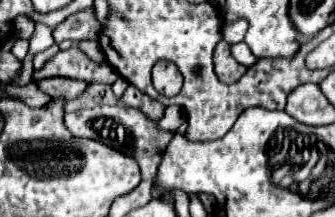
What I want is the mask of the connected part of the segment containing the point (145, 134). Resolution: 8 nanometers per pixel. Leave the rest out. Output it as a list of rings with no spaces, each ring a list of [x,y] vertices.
[[[95,106],[91,110],[77,110],[71,114],[65,114],[65,126],[73,136],[79,138],[91,138],[99,140],[131,158],[137,160],[141,178],[143,180],[153,180],[155,172],[163,160],[163,152],[173,138],[171,130],[159,128],[159,124],[151,118],[147,118],[139,108],[131,106]]]

